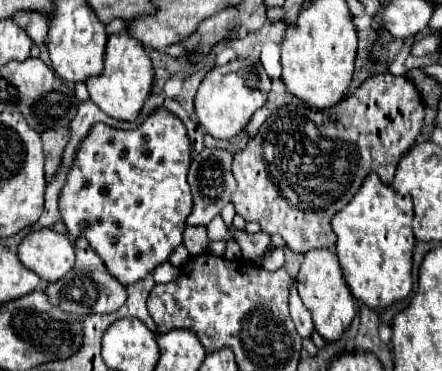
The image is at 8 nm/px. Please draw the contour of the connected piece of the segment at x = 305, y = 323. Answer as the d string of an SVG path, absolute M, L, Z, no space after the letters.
M292 278L292 286L290 286L290 314L292 314L292 320L296 324L296 332L302 336L302 338L310 338L310 334L314 332L314 324L312 324L312 318L310 318L310 312L306 310L306 306L302 304L300 300L300 294L298 294L298 280Z

